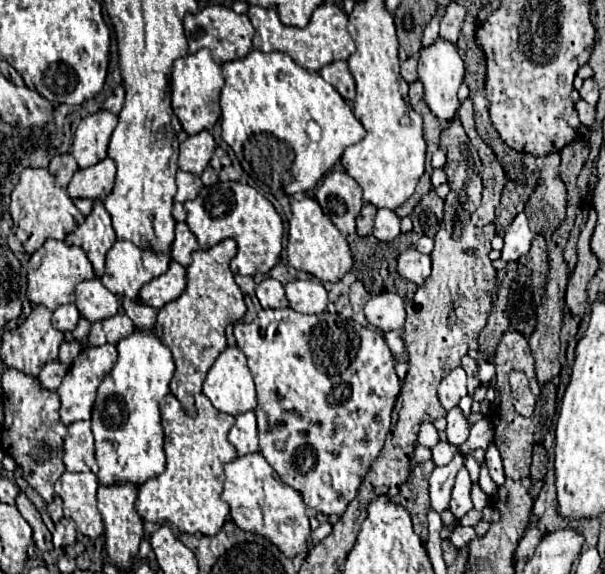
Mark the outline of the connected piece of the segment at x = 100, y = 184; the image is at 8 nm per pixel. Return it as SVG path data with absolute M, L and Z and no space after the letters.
M106 157L104 161L78 169L68 185L70 197L88 197L88 199L106 199L114 187L116 177L116 163Z

